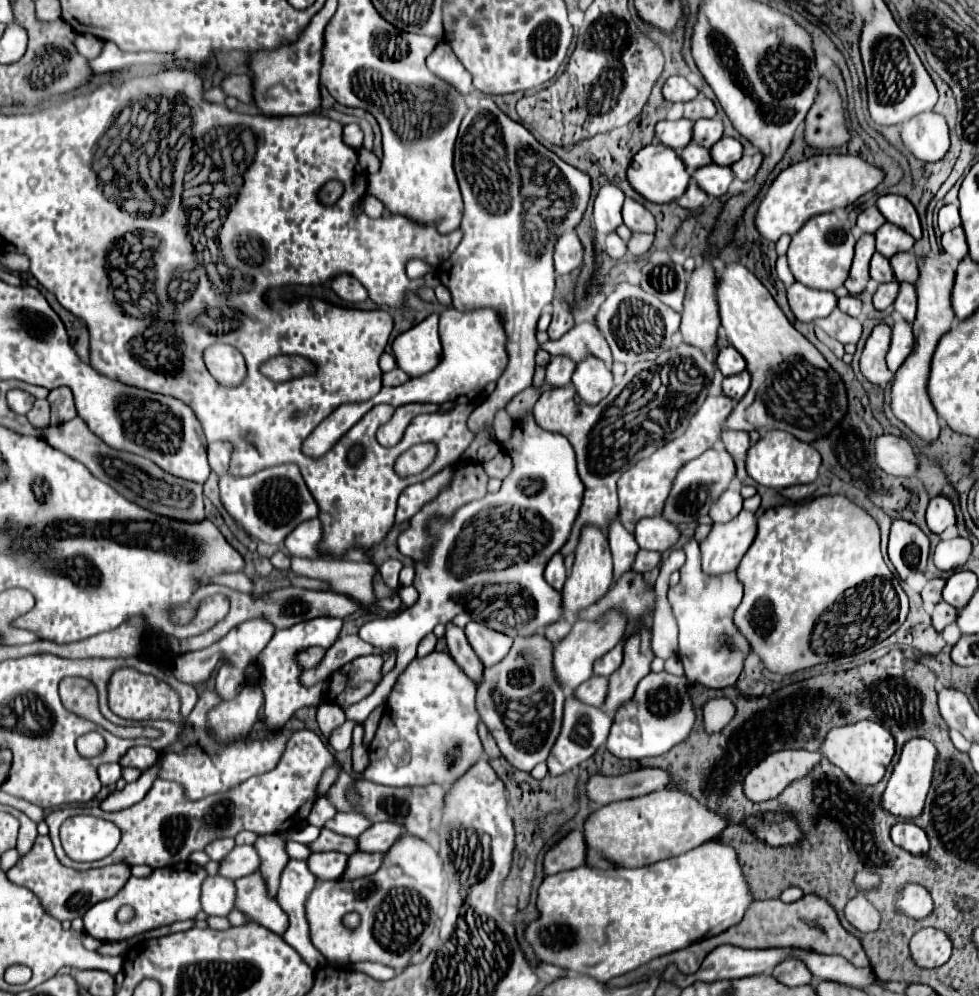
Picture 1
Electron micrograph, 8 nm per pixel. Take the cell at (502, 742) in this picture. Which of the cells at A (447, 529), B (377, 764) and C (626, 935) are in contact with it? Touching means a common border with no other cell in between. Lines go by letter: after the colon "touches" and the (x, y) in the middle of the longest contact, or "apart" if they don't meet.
A: touches (527, 635)
B: touches (474, 704)
C: apart

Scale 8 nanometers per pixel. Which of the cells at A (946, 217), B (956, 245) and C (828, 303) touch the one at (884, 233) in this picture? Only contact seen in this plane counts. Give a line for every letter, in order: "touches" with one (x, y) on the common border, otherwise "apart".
A: apart
B: apart
C: apart

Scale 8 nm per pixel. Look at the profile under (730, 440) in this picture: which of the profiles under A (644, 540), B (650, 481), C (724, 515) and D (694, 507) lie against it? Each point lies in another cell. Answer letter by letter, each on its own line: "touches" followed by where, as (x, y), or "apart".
A: apart
B: touches (720, 434)
C: apart
D: touches (728, 452)

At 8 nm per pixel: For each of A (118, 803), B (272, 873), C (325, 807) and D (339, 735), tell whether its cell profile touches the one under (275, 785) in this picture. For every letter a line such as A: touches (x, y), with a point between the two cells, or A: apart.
A: touches (129, 806)
B: touches (267, 834)
C: touches (312, 807)
D: touches (328, 745)

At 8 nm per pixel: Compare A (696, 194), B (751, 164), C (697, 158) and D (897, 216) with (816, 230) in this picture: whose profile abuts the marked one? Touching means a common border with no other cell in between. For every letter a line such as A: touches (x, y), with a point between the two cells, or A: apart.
A: apart
B: apart
C: apart
D: apart

